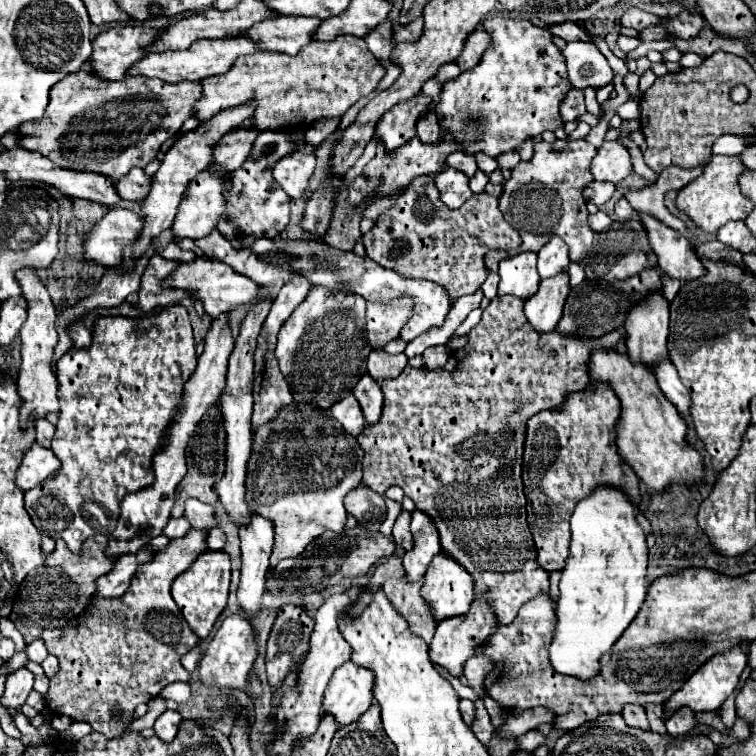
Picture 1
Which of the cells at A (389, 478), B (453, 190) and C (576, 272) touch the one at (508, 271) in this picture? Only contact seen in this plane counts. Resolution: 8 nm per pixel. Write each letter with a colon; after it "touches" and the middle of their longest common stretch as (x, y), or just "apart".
A: touches (511, 295)
B: apart
C: apart

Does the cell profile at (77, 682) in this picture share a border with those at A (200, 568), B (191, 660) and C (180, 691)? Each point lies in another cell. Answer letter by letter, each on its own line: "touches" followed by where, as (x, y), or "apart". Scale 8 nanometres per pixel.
A: touches (177, 604)
B: touches (182, 656)
C: touches (172, 682)

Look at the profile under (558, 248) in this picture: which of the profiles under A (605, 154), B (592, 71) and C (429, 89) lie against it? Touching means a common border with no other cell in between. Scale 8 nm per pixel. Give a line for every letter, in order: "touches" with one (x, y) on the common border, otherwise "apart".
A: apart
B: apart
C: apart

